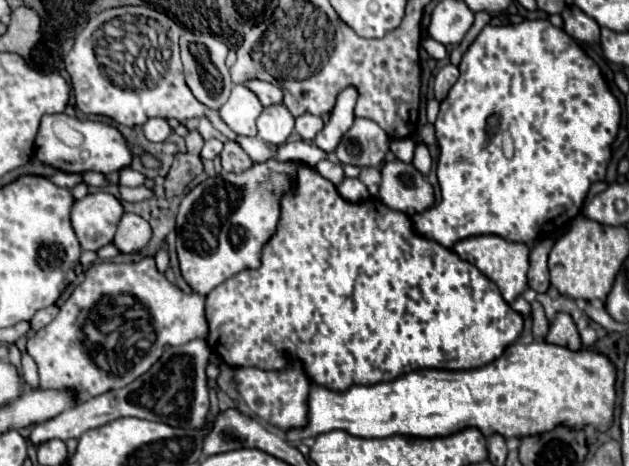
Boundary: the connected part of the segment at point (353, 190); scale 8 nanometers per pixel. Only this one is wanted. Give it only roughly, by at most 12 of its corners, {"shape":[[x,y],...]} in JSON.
{"shape":[[344,179],[338,193],[350,203],[372,197],[360,179]]}

